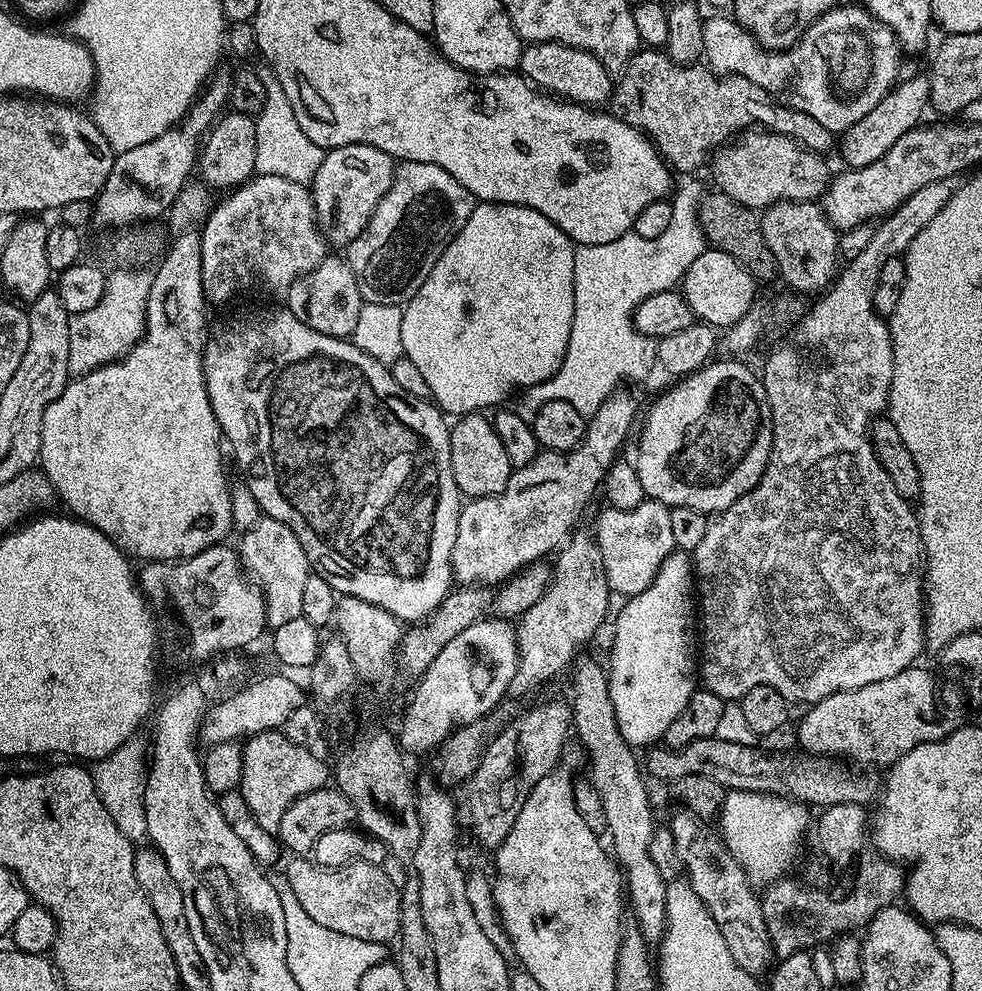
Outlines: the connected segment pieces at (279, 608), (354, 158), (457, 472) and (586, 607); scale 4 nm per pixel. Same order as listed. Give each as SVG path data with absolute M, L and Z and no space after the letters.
M261 515L260 520L254 522L254 526L243 532L239 539L240 562L249 573L255 576L256 572L258 587L264 593L268 628L274 630L286 622L294 622L303 614L302 593L310 575L310 565L306 550L302 550L302 542L294 538L294 530L290 530L290 526L266 515Z
M347 144L325 151L322 166L318 166L318 174L314 174L310 191L316 223L331 247L333 244L343 249L352 244L362 230L366 230L378 202L382 202L386 190L390 190L395 173L394 157L369 144Z
M470 412L451 425L450 466L454 470L454 482L464 498L497 496L508 485L514 471L491 419L480 412Z
M573 531L567 543L555 553L556 565L551 565L548 589L515 625L520 661L508 687L513 697L526 695L531 688L558 675L564 667L565 671L583 649L580 647L603 626L608 616L610 589L602 554L595 539L580 531Z

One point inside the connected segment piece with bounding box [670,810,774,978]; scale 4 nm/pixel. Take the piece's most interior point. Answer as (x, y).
(711, 871)

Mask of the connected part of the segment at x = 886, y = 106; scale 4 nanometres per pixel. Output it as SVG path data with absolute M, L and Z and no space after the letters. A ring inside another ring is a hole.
M921 74L903 80L901 79L891 92L885 94L882 102L878 102L878 106L870 110L866 118L854 122L854 126L843 133L844 160L848 163L845 165L849 169L870 166L870 162L878 162L878 158L882 158L882 154L886 154L886 150L890 150L890 146L894 146L894 142L902 138L902 134L906 134L923 121L920 119L924 116L924 108L926 112L929 107L930 98L930 82L927 75Z

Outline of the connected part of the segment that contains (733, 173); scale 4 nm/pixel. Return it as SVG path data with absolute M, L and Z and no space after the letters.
M748 130L735 137L722 148L717 148L710 157L712 180L715 191L726 194L734 202L753 210L763 210L779 200L806 200L816 202L823 197L828 189L830 171L824 165L825 157L815 152L807 151L802 144L796 143L790 136L767 130Z

